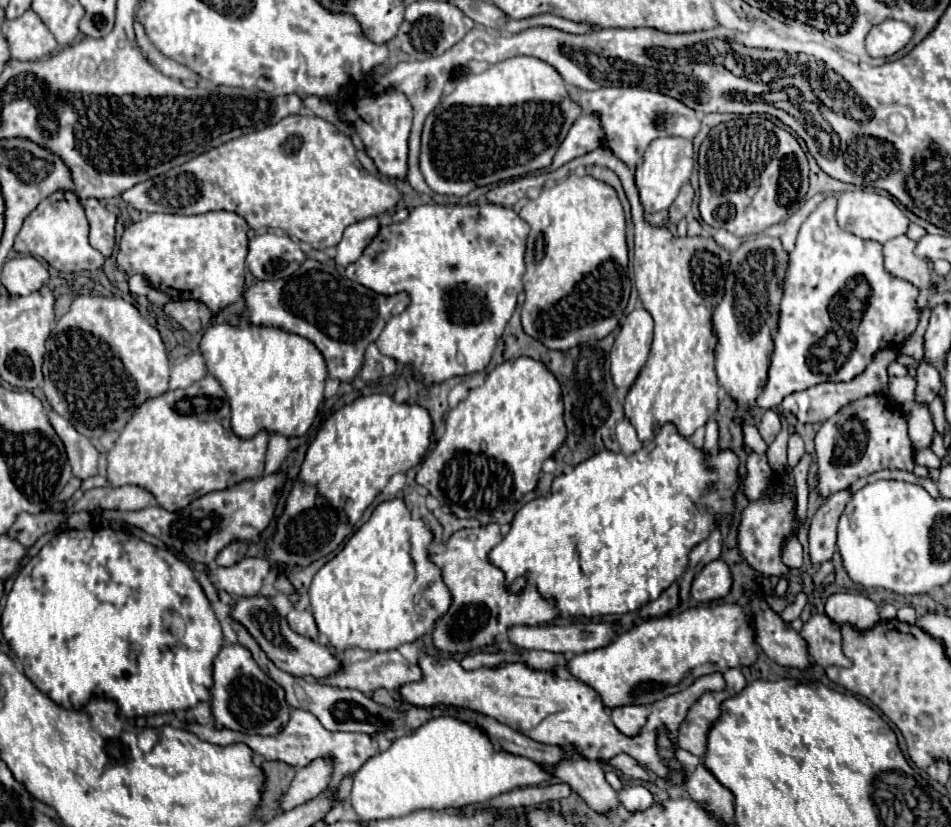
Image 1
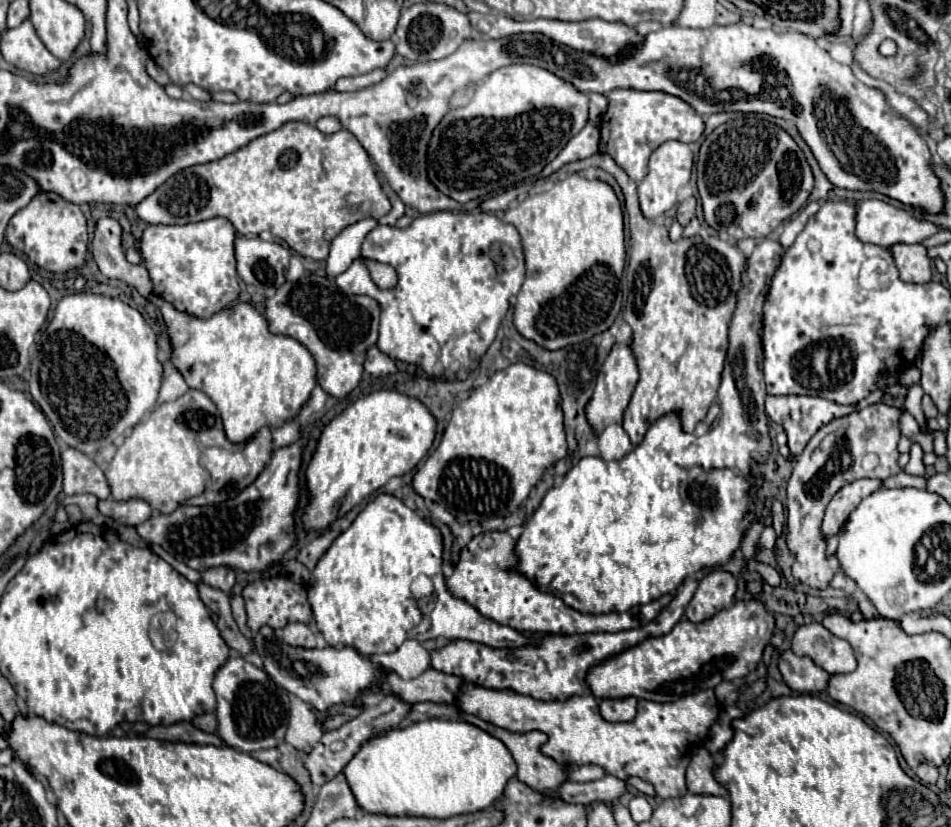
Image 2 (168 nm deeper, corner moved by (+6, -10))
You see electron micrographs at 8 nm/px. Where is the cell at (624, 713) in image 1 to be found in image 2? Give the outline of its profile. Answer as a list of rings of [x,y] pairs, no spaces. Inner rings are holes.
[[[628,697],[626,701],[600,701],[600,713],[610,723],[628,723],[636,717],[636,699]]]

